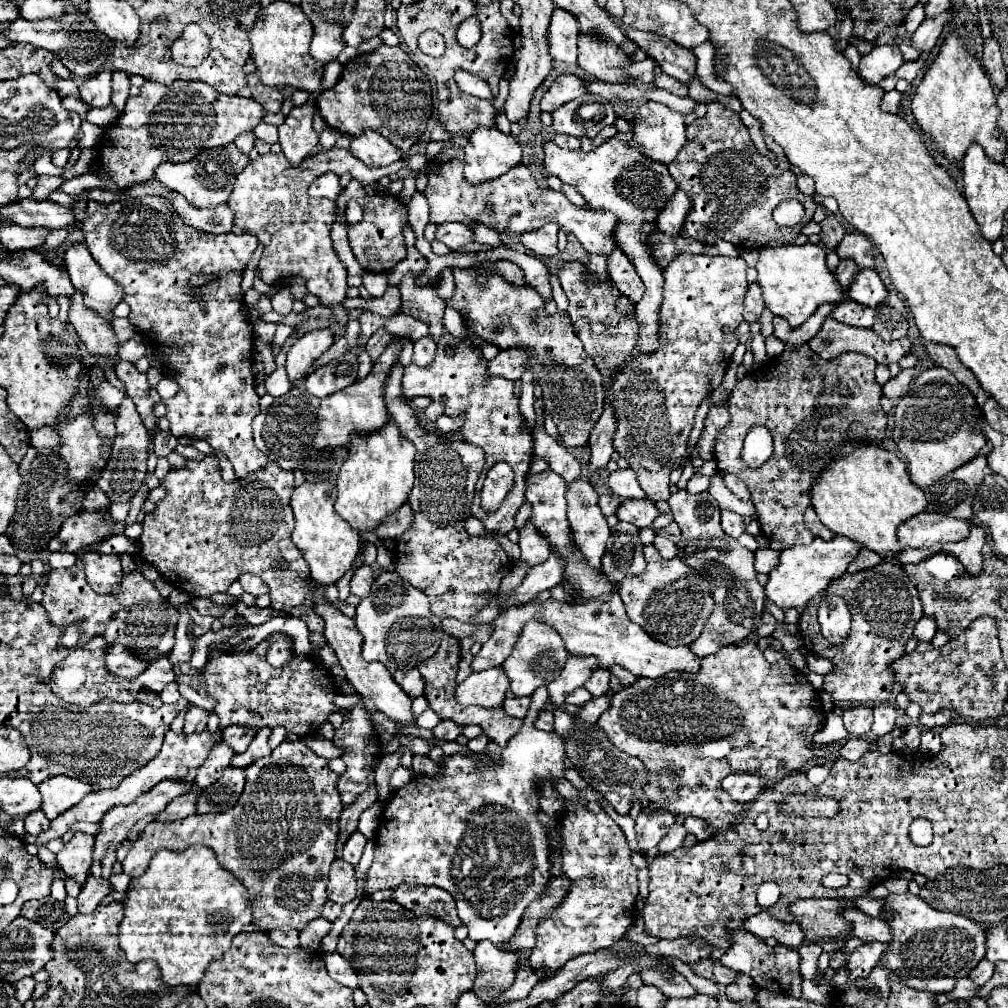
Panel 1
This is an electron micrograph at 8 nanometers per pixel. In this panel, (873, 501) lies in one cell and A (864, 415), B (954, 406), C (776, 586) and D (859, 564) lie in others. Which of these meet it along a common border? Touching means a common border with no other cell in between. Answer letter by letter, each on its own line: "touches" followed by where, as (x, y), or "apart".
A: touches (833, 460)
B: touches (908, 471)
C: touches (850, 539)
D: touches (874, 551)

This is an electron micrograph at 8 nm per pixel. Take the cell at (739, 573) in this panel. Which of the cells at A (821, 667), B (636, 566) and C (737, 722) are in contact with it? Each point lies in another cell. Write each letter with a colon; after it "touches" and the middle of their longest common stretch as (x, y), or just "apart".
A: apart
B: apart
C: touches (727, 646)

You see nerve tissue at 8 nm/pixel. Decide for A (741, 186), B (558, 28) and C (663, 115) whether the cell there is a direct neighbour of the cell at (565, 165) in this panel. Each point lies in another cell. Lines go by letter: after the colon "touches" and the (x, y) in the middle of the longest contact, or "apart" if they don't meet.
A: touches (672, 177)
B: apart
C: touches (644, 153)

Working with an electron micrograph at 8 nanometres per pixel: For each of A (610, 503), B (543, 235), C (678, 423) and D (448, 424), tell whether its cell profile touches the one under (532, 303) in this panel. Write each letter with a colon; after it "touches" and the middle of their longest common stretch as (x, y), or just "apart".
A: apart
B: apart
C: touches (587, 353)
D: apart

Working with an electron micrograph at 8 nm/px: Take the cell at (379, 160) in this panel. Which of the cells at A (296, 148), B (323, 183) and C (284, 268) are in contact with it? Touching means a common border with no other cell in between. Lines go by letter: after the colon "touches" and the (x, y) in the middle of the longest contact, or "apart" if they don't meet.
A: apart
B: apart
C: touches (372, 166)

